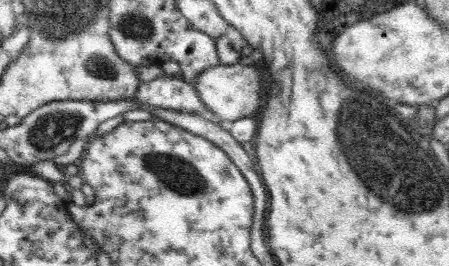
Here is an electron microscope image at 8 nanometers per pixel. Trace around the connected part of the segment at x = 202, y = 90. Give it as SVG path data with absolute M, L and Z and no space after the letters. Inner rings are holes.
M222 65L209 67L199 73L198 80L194 82L194 89L198 92L203 104L221 121L236 121L242 118L252 117L264 103L265 92L264 79L253 65Z

